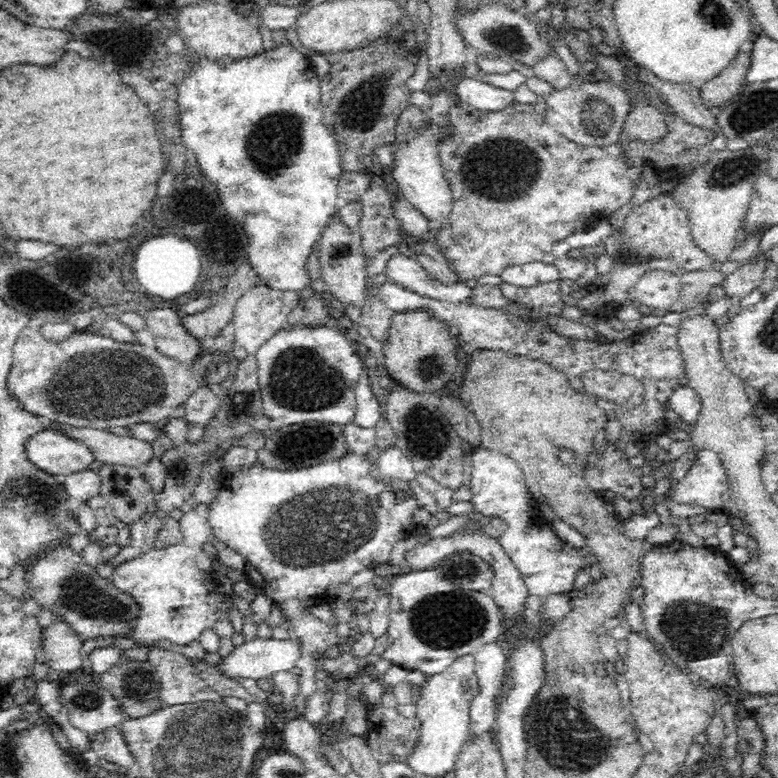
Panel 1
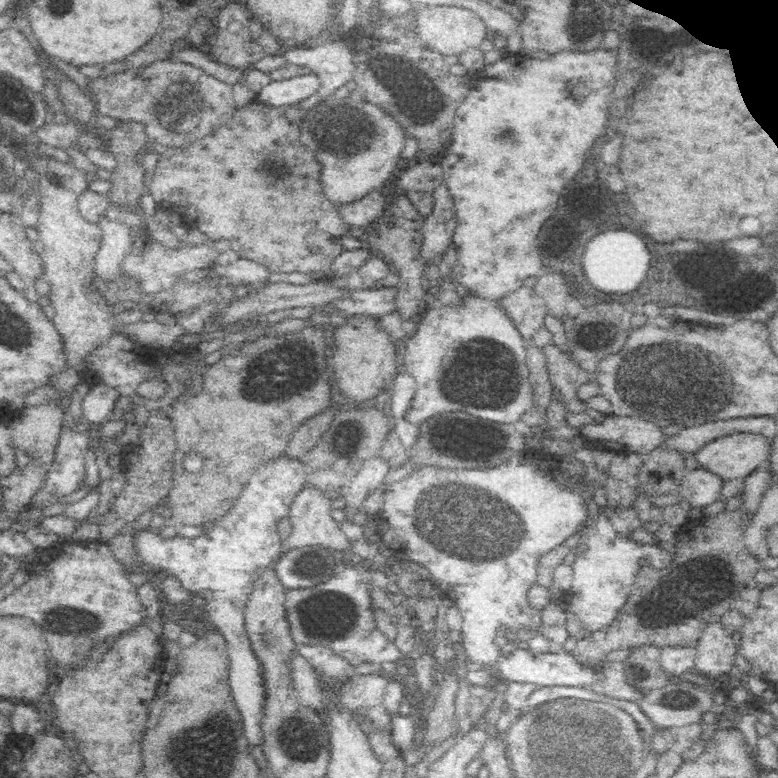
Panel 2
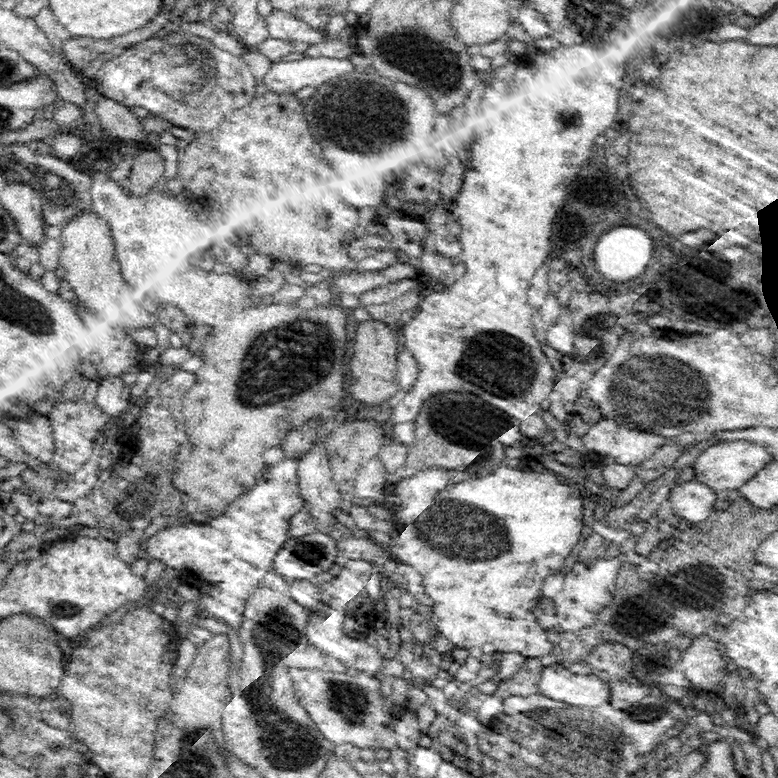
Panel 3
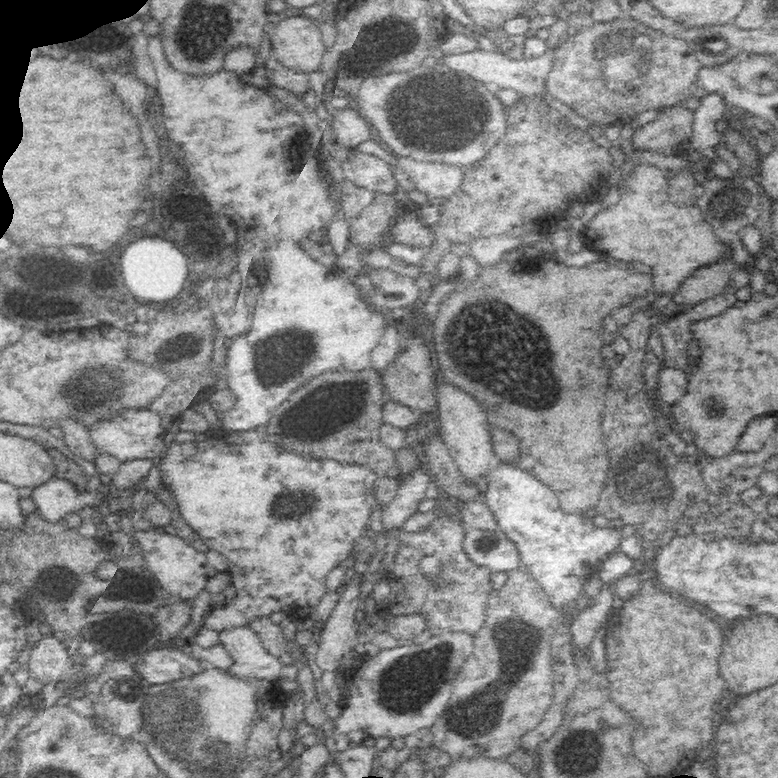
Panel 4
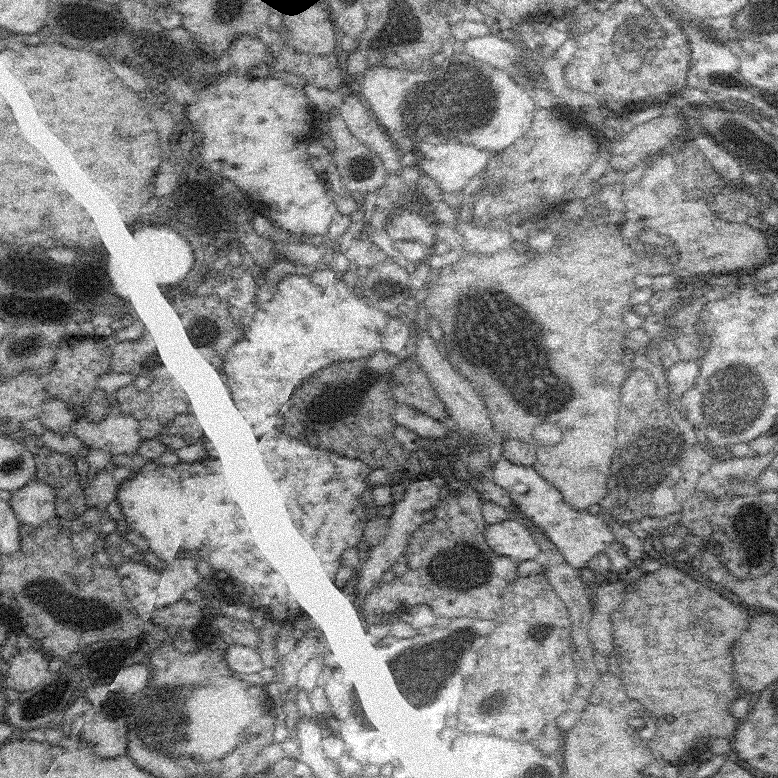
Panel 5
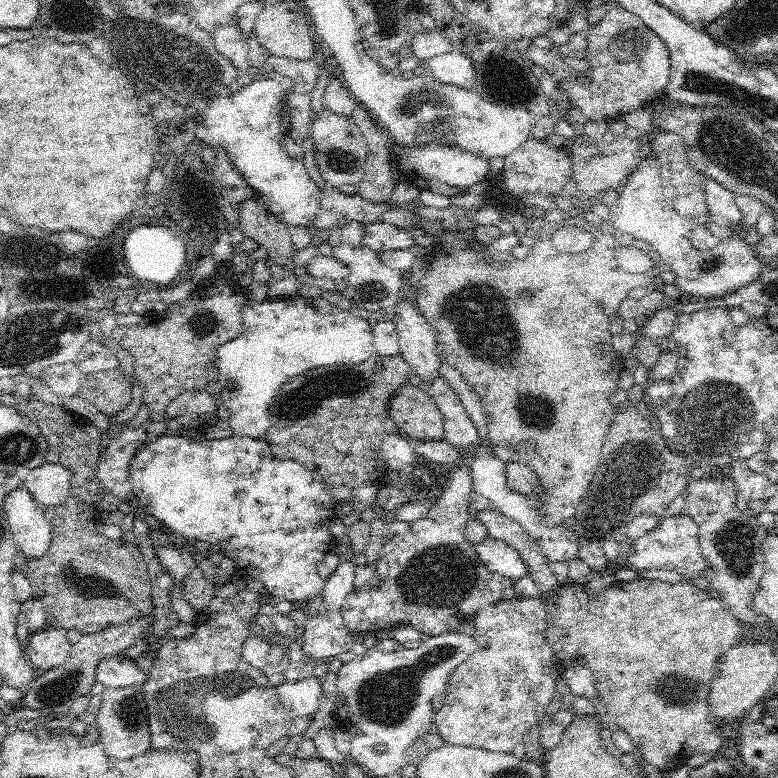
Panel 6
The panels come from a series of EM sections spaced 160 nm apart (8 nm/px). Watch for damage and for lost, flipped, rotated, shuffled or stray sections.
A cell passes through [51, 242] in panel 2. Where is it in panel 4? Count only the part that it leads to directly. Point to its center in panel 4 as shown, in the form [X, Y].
[704, 283]

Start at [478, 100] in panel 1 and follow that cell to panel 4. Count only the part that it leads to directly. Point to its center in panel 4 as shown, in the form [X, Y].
[527, 77]

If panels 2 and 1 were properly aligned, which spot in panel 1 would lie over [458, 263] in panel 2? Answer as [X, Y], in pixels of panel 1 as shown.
[319, 263]

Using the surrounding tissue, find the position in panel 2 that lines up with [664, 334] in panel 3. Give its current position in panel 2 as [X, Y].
[680, 321]

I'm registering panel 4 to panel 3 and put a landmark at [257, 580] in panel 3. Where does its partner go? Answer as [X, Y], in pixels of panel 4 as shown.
[531, 575]

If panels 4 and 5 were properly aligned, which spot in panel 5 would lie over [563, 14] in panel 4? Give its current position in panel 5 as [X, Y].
[576, 9]

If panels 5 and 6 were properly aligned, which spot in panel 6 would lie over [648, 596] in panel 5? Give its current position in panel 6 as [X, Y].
[630, 614]

